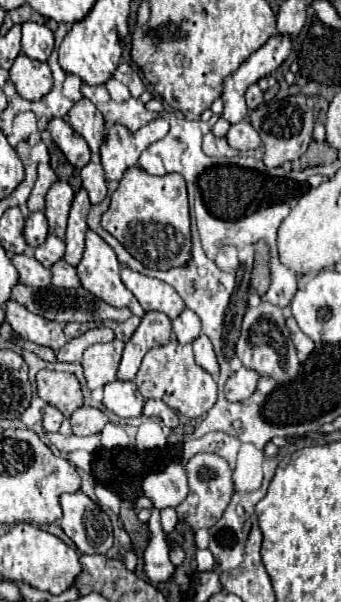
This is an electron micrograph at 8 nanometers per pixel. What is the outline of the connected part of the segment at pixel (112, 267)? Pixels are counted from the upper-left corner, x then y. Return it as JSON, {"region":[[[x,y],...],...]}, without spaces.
{"region":[[[87,231],[85,253],[77,265],[81,285],[113,307],[129,307],[133,315],[143,315],[139,301],[123,285],[115,251],[93,231]]]}

